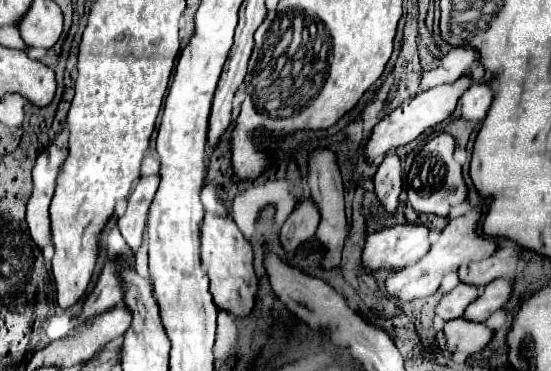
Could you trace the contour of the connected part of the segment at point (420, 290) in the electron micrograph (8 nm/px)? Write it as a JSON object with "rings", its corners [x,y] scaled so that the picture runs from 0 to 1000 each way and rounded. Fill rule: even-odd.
{"rings":[[[853,555],[842,582],[831,582],[824,593],[817,593],[809,604],[809,615],[795,631],[795,652],[784,658],[780,679],[766,701],[759,701],[748,717],[737,717],[737,722],[722,728],[719,739],[711,739],[701,755],[704,792],[722,798],[733,814],[751,809],[751,803],[784,798],[799,776],[802,749],[809,739],[817,739],[820,728],[828,733],[838,712],[849,712],[849,706],[860,706],[860,701],[875,701],[875,695],[889,695],[904,674],[904,647],[893,642],[893,636],[882,636],[882,631],[868,631],[871,582],[875,582],[875,555]]]}

